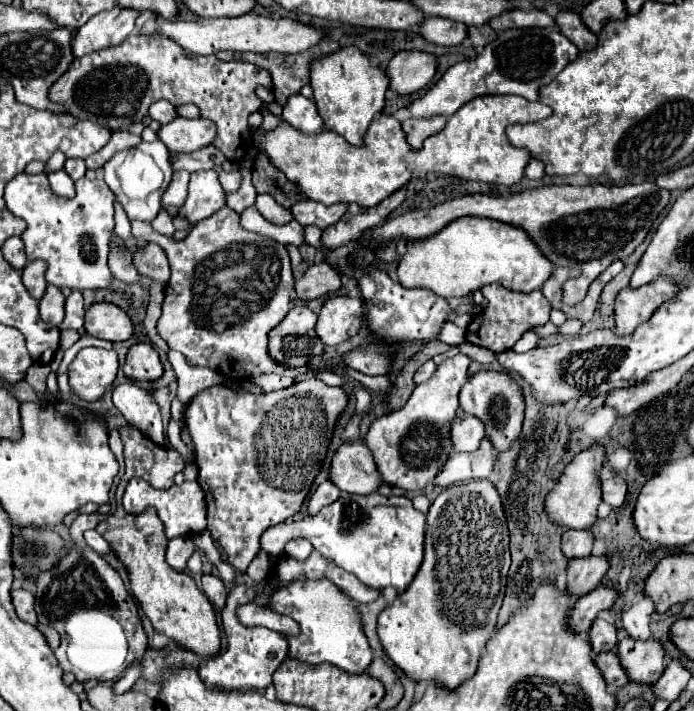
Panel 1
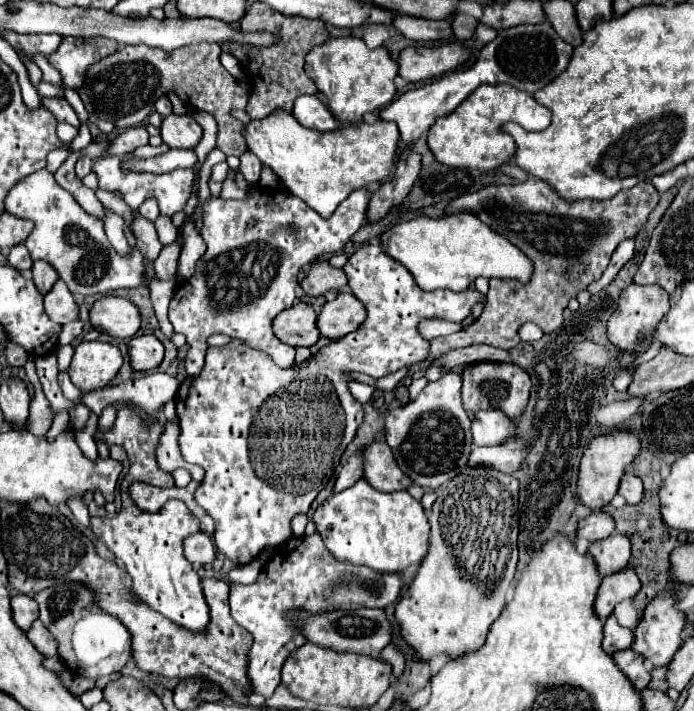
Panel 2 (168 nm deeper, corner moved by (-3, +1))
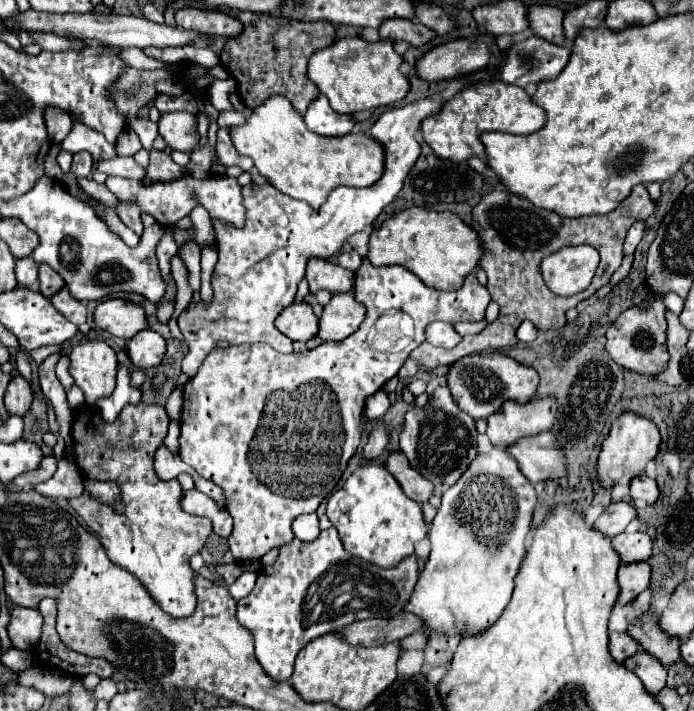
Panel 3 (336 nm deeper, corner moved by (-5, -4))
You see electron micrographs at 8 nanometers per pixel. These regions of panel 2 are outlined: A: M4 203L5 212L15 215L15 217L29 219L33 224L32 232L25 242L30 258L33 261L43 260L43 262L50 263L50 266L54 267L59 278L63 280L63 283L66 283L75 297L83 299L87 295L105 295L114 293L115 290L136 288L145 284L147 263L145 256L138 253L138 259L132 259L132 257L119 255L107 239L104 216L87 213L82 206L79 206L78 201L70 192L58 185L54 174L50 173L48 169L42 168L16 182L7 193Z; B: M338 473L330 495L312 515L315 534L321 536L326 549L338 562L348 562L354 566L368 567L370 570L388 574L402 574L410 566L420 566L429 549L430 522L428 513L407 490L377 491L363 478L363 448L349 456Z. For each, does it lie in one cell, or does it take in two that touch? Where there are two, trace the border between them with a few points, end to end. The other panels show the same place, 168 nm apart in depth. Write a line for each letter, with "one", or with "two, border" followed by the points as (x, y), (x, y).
A: one
B: two, border (363, 478), (360, 478), (349, 487), (333, 493)

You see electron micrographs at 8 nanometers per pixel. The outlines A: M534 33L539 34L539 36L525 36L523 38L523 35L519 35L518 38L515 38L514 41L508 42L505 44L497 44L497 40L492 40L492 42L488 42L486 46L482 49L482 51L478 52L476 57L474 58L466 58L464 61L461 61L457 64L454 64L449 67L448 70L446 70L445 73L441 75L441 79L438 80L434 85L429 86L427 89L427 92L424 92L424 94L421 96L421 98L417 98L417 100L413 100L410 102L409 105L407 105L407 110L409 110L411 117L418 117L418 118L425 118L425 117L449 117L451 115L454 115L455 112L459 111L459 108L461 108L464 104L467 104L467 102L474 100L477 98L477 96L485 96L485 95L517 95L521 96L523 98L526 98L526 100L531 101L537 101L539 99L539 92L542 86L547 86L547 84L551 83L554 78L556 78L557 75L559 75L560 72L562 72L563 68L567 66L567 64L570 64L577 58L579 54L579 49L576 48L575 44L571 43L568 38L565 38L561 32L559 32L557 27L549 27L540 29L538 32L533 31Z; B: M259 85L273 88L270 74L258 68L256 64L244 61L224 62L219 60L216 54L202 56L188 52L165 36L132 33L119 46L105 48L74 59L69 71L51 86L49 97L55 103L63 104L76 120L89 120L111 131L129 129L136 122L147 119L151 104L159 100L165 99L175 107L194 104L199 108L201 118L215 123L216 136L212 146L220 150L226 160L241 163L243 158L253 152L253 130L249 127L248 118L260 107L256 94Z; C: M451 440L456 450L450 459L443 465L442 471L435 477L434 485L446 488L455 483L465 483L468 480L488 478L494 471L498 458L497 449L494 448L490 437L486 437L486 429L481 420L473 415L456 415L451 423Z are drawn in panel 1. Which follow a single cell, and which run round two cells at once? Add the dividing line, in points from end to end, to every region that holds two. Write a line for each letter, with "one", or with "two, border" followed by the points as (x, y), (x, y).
A: one
B: one
C: two, border (485, 436), (473, 451), (456, 451)

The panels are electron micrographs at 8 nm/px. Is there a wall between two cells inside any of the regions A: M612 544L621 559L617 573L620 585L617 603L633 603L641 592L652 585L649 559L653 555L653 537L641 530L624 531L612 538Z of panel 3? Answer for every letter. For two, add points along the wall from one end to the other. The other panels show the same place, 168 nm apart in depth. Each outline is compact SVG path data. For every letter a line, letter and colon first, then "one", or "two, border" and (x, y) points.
A: two, border (648, 561), (643, 560), (621, 564)

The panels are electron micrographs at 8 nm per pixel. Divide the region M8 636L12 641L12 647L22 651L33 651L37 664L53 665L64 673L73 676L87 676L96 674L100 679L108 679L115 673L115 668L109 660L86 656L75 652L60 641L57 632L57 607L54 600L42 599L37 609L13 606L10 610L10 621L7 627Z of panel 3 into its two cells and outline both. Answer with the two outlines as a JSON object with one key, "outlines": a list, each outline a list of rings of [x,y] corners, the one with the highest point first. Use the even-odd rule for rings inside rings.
{"outlines":[[[[42,599],[37,608],[43,617],[42,634],[33,650],[37,664],[53,665],[73,676],[96,674],[100,679],[108,679],[115,673],[109,660],[86,656],[75,652],[60,641],[57,632],[57,607],[54,600]]],[[[13,606],[7,627],[12,647],[22,651],[33,651],[42,634],[43,617],[39,610]]]]}

